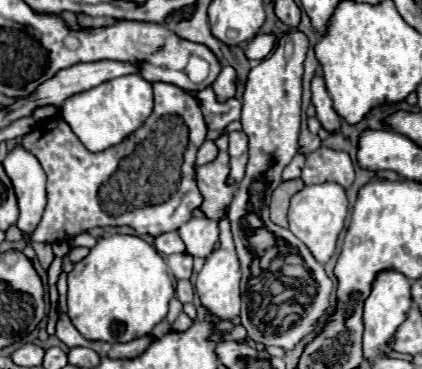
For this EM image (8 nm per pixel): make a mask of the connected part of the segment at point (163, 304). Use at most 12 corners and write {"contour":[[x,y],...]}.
{"contour":[[136,235],[102,237],[68,273],[88,341],[128,343],[166,317],[174,285]]}

